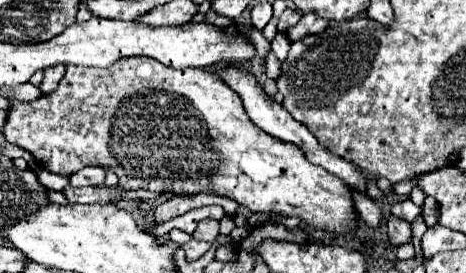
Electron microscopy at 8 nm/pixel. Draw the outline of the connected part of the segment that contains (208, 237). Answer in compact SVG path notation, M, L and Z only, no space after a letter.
M203 219L199 221L193 237L195 239L203 239L203 241L215 241L219 235L219 221L215 219Z

